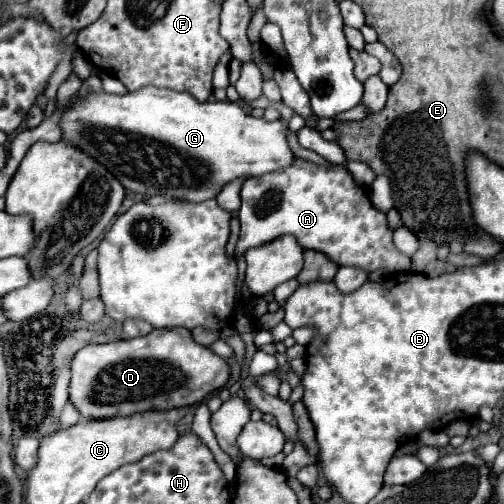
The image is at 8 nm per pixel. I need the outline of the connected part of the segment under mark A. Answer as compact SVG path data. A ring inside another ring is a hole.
M294 158L290 166L278 172L246 180L242 186L240 224L236 258L244 256L248 248L290 234L304 250L322 252L338 266L354 266L364 272L386 270L390 274L410 270L410 258L392 244L392 230L388 228L386 214L372 206L368 190L356 184L346 166L340 164L322 166Z

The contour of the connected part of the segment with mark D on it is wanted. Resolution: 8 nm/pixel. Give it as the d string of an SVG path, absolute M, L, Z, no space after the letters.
M164 328L164 330L154 330L142 338L118 340L110 344L90 344L78 350L76 356L72 358L70 400L86 420L132 416L136 412L170 410L170 408L198 404L202 398L216 394L228 382L228 378L230 378L228 362L218 354L214 354L210 348L196 344L190 330Z

